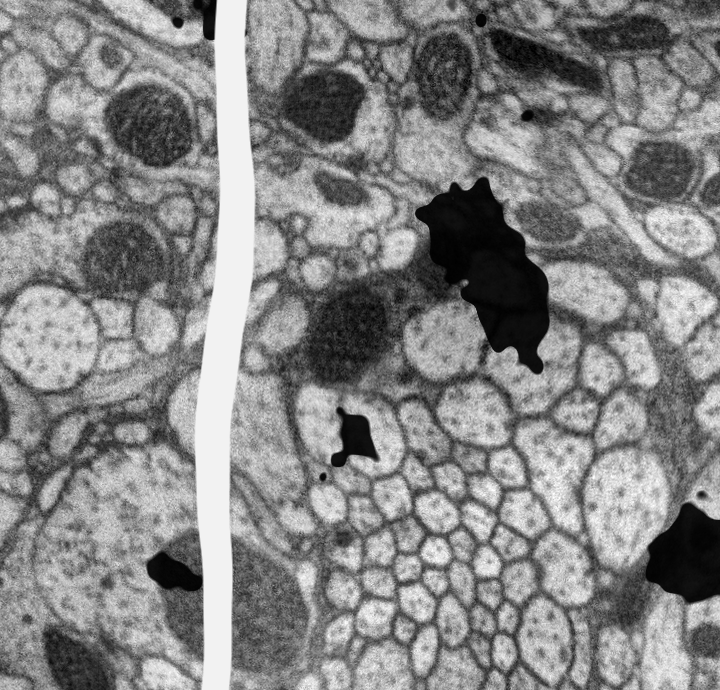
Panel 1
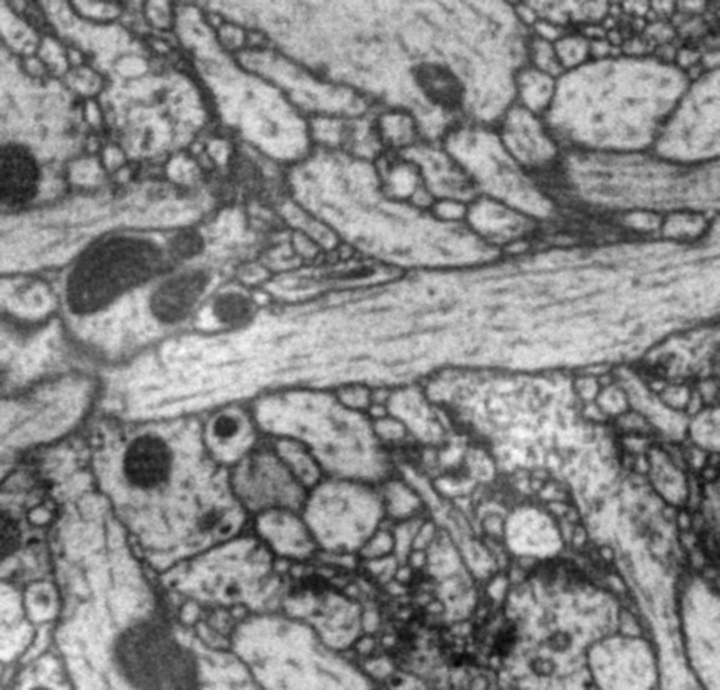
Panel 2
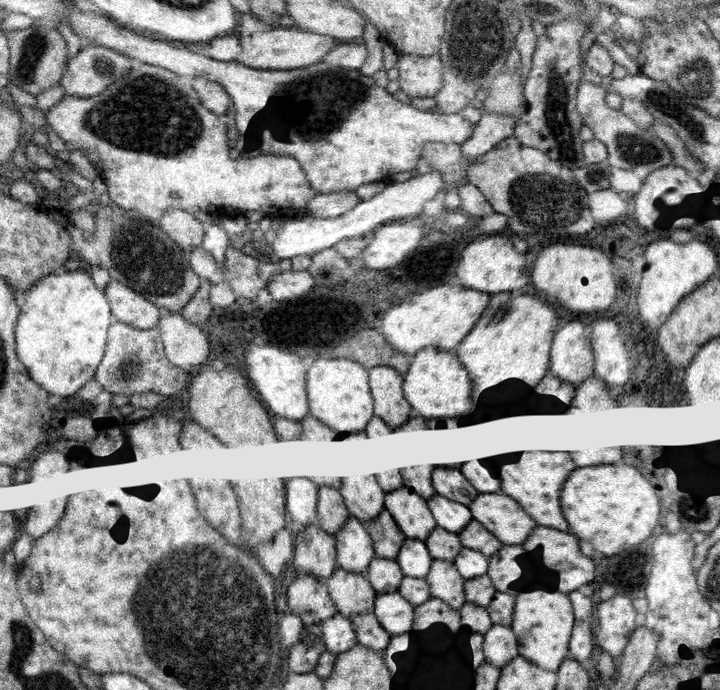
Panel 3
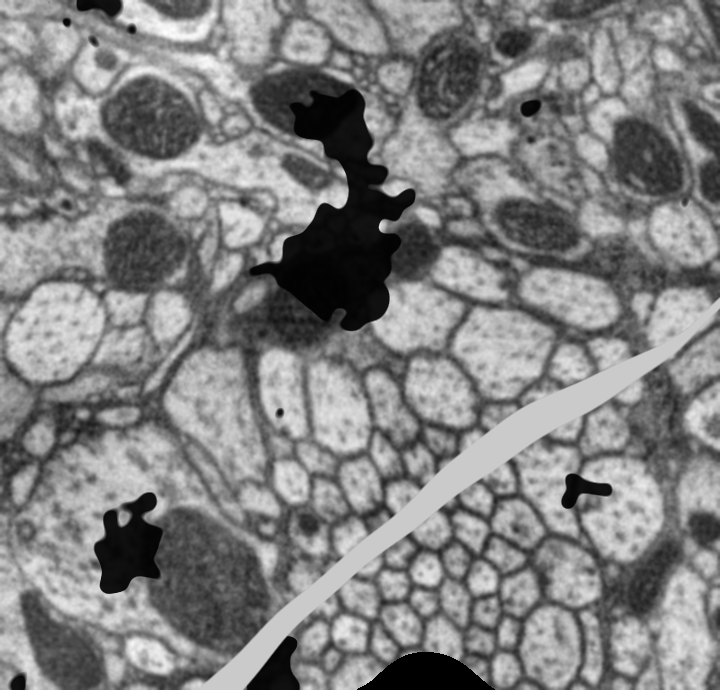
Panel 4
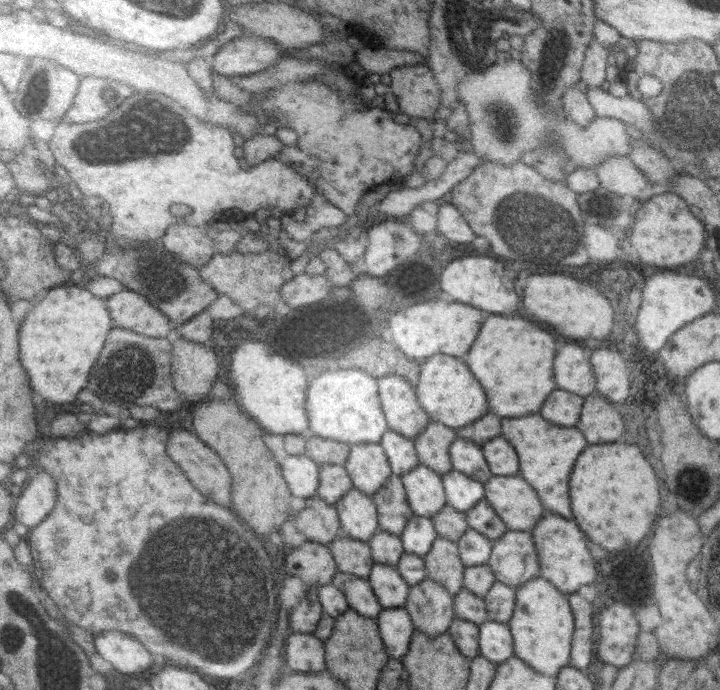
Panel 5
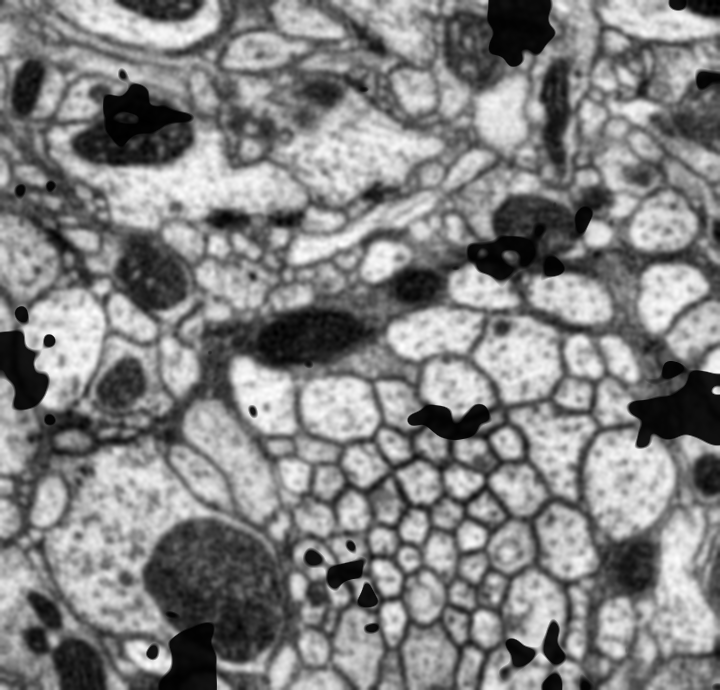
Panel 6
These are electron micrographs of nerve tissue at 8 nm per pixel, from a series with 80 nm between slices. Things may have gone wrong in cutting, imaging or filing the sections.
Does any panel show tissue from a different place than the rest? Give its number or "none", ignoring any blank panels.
2

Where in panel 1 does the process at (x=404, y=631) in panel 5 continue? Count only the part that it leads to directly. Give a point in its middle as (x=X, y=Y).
(x=426, y=646)

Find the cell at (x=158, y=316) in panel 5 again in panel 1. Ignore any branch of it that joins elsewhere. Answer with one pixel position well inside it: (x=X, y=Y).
(x=118, y=319)

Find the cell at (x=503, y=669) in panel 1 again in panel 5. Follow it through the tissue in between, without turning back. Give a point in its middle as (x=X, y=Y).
(x=495, y=640)

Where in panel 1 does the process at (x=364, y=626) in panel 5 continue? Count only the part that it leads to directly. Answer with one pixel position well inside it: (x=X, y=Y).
(x=384, y=683)

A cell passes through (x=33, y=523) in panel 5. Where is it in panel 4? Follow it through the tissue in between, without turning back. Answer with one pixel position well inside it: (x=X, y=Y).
(x=40, y=439)

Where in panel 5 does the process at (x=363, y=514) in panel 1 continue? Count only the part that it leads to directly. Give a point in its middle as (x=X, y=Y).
(x=335, y=482)

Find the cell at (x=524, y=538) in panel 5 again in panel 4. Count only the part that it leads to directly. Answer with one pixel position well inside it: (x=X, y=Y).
(x=519, y=593)

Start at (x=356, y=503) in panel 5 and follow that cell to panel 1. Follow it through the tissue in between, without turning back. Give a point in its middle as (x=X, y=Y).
(x=382, y=546)

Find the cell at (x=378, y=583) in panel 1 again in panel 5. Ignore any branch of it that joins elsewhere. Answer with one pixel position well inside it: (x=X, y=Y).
(x=355, y=557)

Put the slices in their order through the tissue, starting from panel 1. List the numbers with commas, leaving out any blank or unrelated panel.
1, 4, 3, 6, 5

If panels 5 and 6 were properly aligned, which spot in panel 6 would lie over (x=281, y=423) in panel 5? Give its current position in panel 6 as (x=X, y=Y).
(x=267, y=425)

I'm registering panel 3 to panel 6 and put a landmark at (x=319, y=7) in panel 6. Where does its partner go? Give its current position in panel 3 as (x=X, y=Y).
(x=329, y=5)

